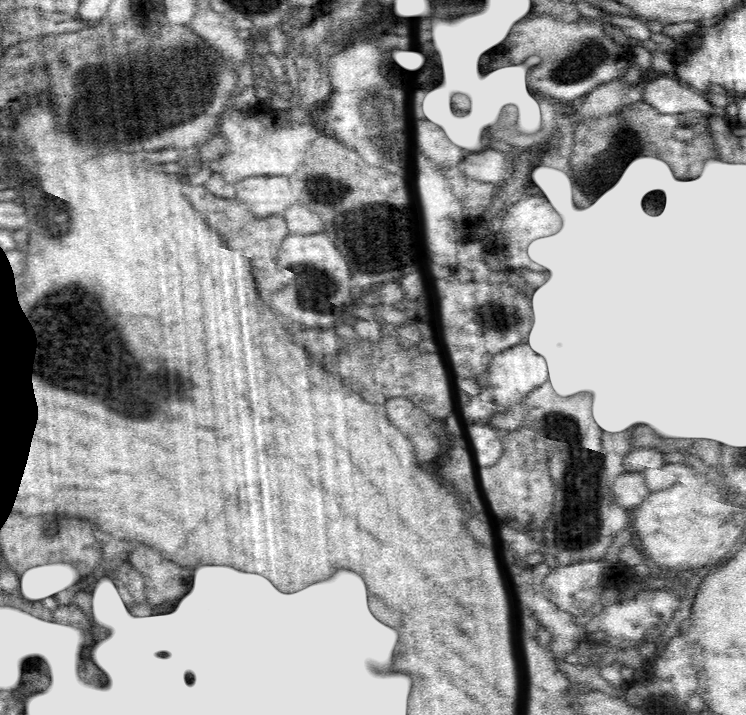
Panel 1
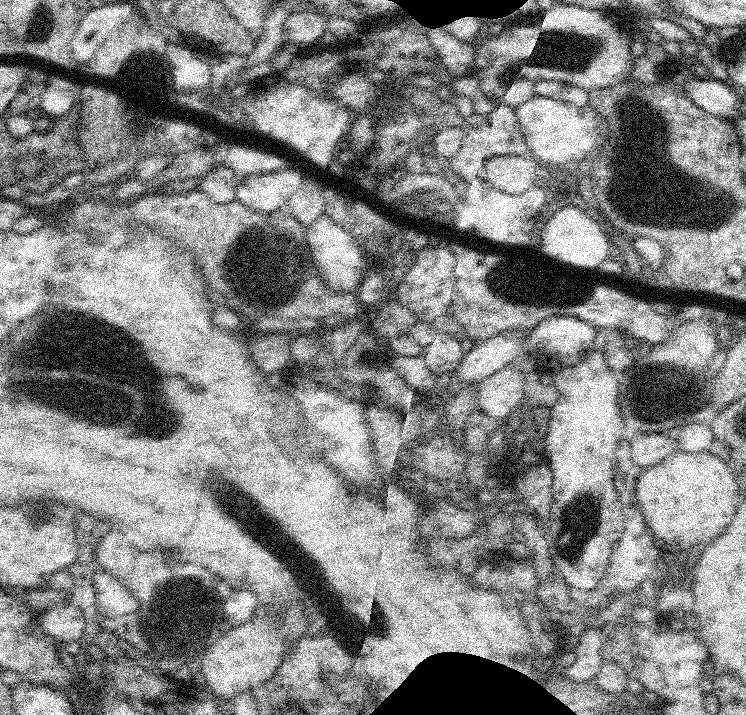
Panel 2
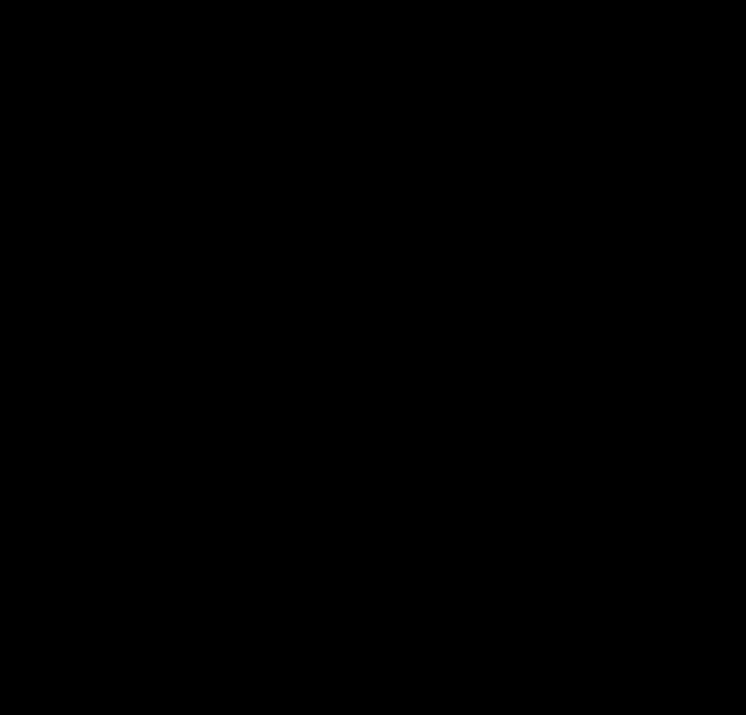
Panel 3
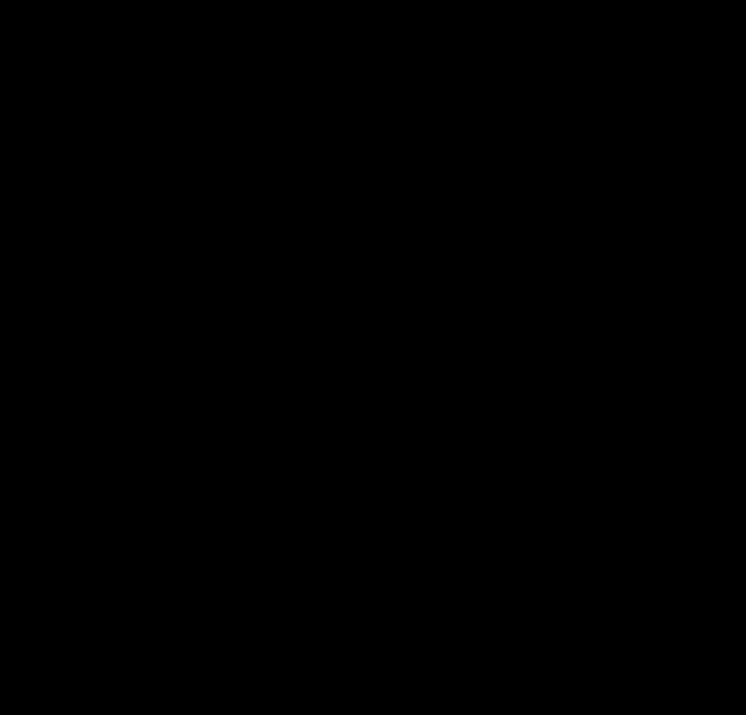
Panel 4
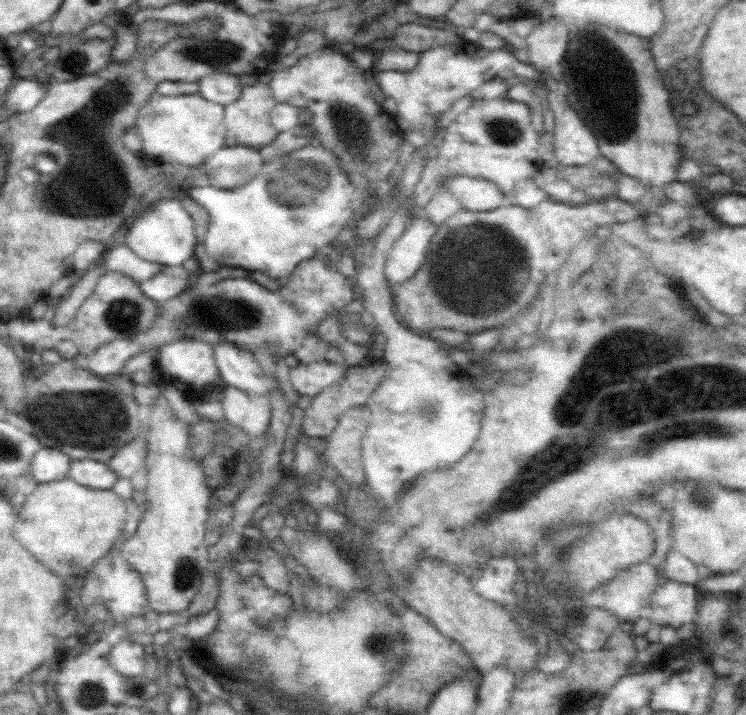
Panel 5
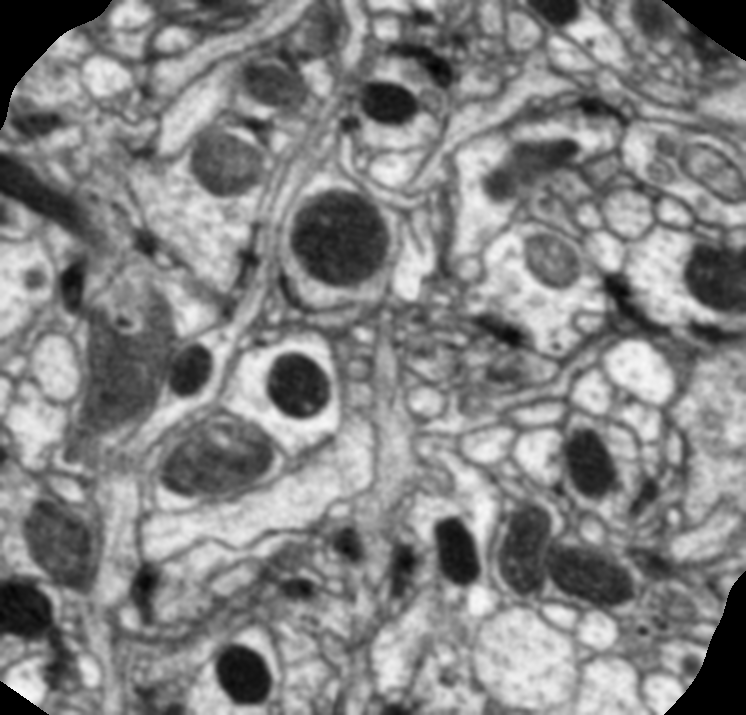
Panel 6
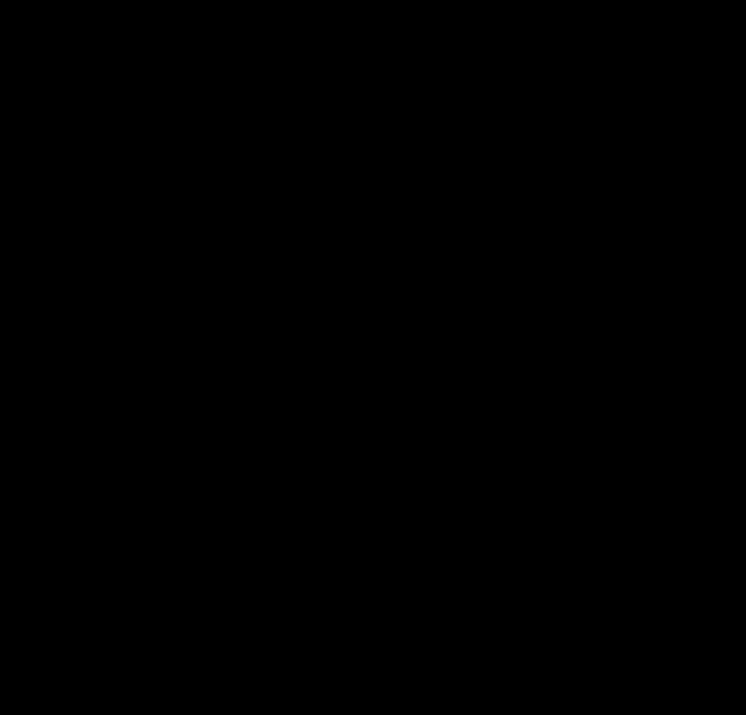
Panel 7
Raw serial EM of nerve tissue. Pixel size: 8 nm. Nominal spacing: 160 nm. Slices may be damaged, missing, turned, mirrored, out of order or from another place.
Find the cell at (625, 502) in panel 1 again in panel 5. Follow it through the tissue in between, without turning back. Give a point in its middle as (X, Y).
(89, 474)

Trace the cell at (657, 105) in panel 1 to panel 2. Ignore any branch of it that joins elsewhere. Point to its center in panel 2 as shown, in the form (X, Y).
(717, 98)

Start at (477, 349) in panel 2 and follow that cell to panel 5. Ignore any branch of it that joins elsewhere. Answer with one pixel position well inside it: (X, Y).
(236, 368)

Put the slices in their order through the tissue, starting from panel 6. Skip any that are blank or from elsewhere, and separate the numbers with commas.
6, 5, 2, 1

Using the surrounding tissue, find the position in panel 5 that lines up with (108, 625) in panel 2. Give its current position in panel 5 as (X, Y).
(635, 616)

